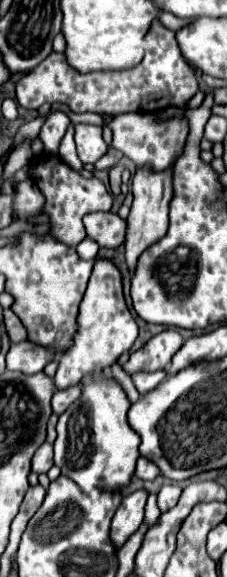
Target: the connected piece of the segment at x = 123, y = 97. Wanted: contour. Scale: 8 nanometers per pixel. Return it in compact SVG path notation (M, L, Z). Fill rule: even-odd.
M154 21L144 39L144 59L128 71L92 71L78 73L68 67L62 53L50 53L38 67L28 71L16 85L16 101L24 109L38 109L44 103L64 103L74 113L156 113L166 107L184 107L184 103L198 91L194 71L186 65L174 31Z

